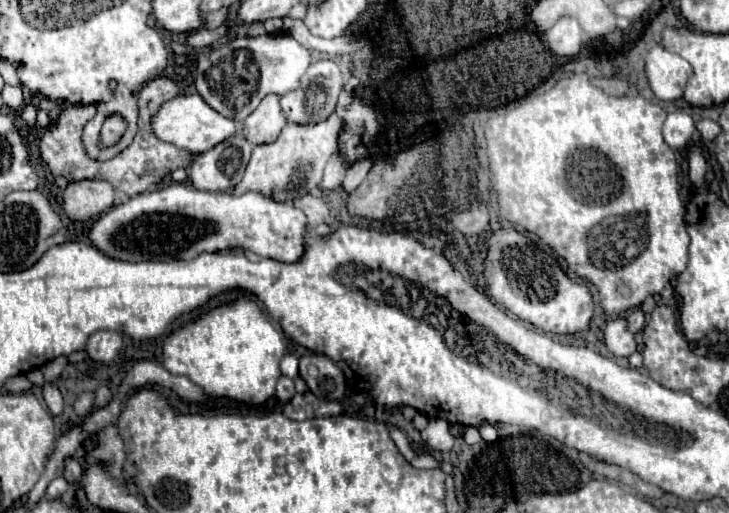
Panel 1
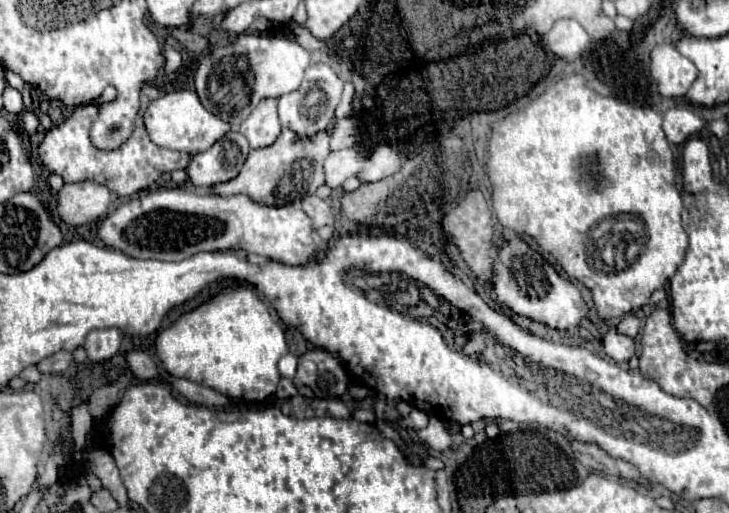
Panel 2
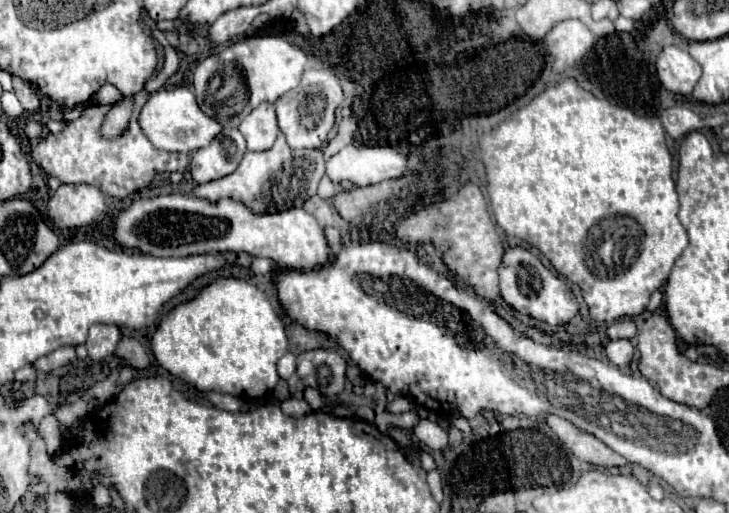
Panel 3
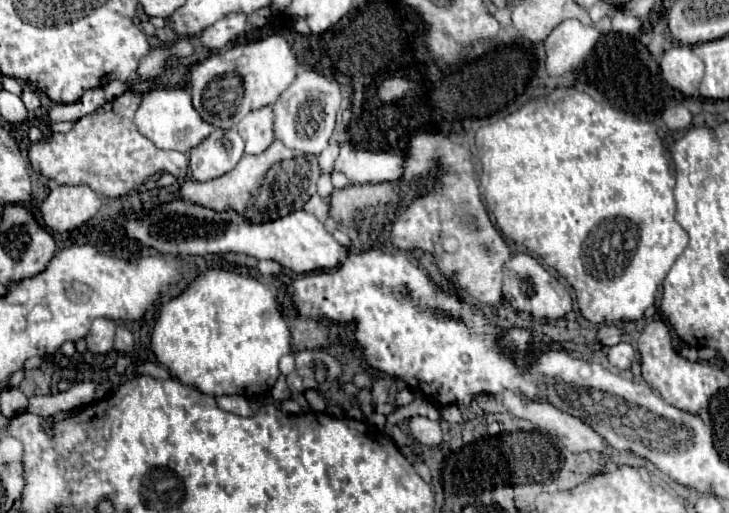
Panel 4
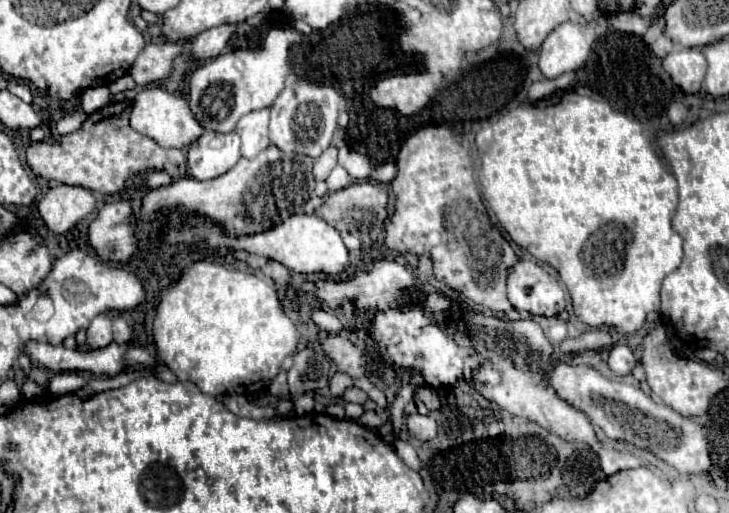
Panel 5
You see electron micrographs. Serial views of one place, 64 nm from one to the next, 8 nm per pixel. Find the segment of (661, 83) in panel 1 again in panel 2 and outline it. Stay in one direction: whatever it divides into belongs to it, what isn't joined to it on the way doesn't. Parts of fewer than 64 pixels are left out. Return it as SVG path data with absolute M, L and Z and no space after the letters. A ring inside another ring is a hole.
M660 44L650 56L650 74L656 80L658 94L664 98L684 96L698 76L696 66L678 54L672 44Z

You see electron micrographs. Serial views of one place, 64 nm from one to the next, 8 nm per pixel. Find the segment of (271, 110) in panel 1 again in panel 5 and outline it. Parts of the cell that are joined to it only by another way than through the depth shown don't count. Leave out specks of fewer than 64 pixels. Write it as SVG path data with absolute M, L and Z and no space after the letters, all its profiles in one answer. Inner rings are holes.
M262 108L262 112L254 110L236 124L236 132L242 138L242 156L254 158L264 148L270 146L268 122L270 122L270 108Z

